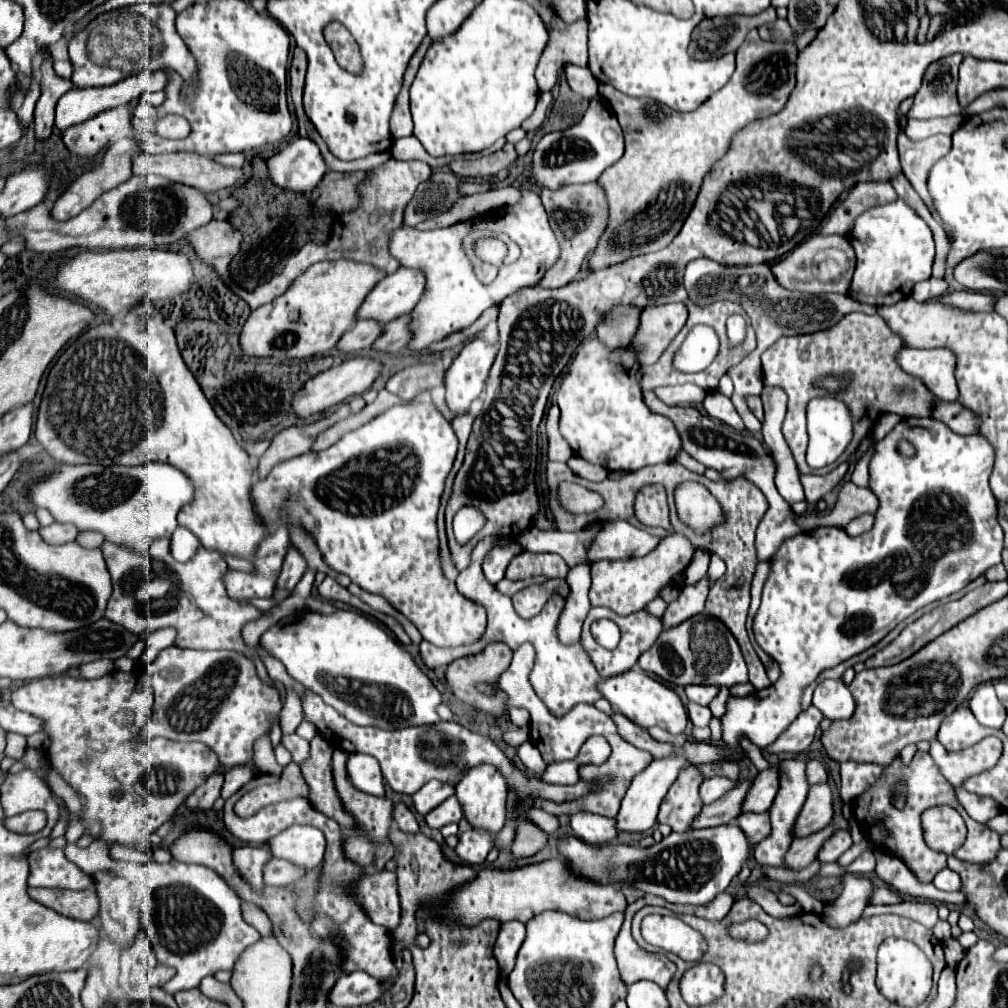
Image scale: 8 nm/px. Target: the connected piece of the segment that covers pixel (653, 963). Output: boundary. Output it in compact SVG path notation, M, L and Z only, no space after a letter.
M643 899L631 903L625 909L625 923L615 939L617 965L621 971L621 977L627 985L641 981L641 979L649 979L665 989L669 985L669 981L673 979L675 965L667 959L661 959L659 955L651 955L649 951L641 949L631 937L631 919L641 907L643 907Z

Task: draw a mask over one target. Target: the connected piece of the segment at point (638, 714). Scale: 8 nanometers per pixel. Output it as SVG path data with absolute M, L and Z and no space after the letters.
M635 667L635 669L627 671L625 675L617 675L617 677L601 681L599 691L619 713L623 713L627 719L631 719L639 727L655 727L657 725L673 735L683 733L687 729L689 717L685 713L685 707L683 707L679 695L673 689L659 683L657 679L649 677L641 667Z

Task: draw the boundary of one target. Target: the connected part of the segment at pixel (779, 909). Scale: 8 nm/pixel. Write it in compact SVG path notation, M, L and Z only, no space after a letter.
M749 887L747 895L753 901L757 901L773 917L793 917L793 915L803 913L803 909L801 909L799 903L797 905L783 905L783 903L779 903L777 893L773 893L769 889L763 889L763 887Z

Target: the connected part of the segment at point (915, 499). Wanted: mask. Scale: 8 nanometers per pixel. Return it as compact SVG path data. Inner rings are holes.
M933 417L904 418L889 435L885 435L877 445L875 451L871 455L869 461L869 489L875 489L875 495L879 497L879 509L875 515L875 523L871 527L871 531L867 531L865 535L857 535L857 537L849 537L845 533L845 529L837 529L837 527L821 527L815 531L807 531L807 533L799 533L795 537L789 537L787 541L783 541L783 545L777 549L777 553L769 559L769 575L767 581L763 585L763 597L761 597L761 607L753 619L753 633L755 633L755 641L769 653L775 657L775 661L781 667L781 675L777 679L777 683L773 683L771 687L755 691L753 695L747 697L729 697L727 701L727 711L725 715L719 719L721 721L721 729L723 729L723 743L727 745L739 745L741 737L747 737L751 743L765 747L769 743L773 743L777 739L777 735L781 735L785 731L785 727L789 727L789 723L795 721L795 717L801 713L801 695L803 689L817 679L817 675L829 667L835 667L847 659L851 659L853 655L863 653L865 649L873 647L875 643L879 643L897 623L901 623L903 619L907 619L909 615L913 615L917 609L939 601L943 597L949 597L955 591L961 591L967 583L971 583L973 579L977 579L979 575L983 575L989 567L1001 563L1001 551L1003 551L1003 531L1001 525L997 523L997 499L993 497L991 489L989 489L989 475L993 471L993 447L989 445L989 441L981 435L957 435L953 433L947 425L935 421ZM901 439L907 439L915 449L913 457L903 457L897 451L897 445Z

